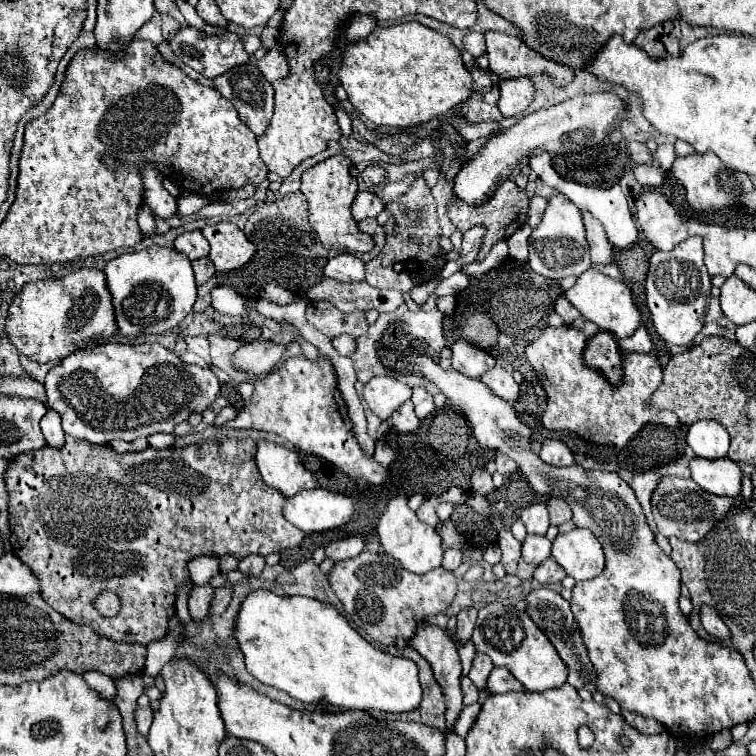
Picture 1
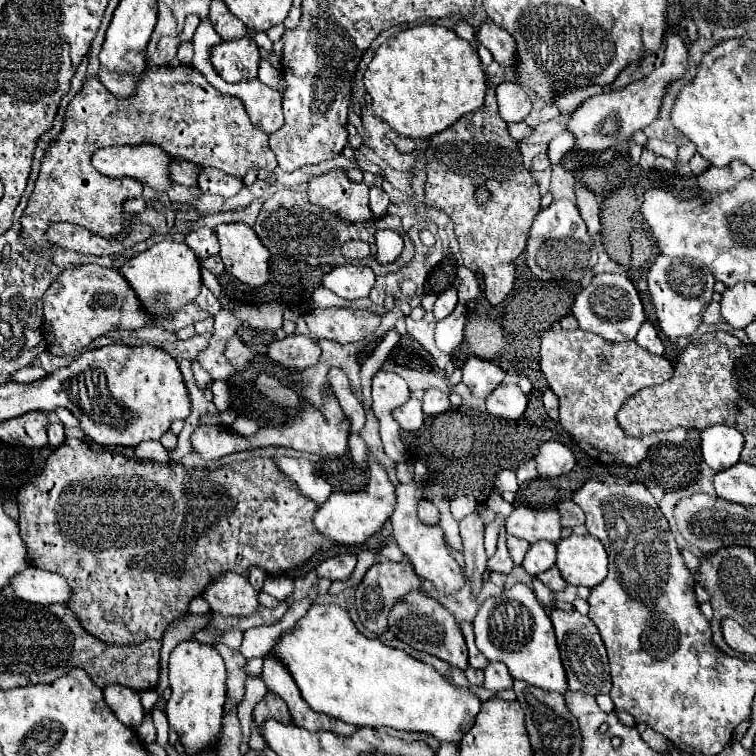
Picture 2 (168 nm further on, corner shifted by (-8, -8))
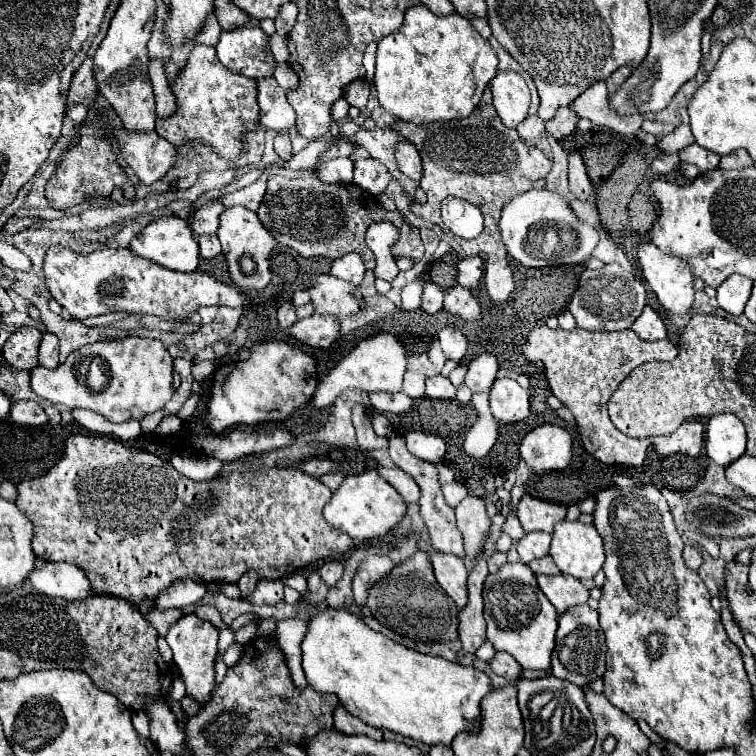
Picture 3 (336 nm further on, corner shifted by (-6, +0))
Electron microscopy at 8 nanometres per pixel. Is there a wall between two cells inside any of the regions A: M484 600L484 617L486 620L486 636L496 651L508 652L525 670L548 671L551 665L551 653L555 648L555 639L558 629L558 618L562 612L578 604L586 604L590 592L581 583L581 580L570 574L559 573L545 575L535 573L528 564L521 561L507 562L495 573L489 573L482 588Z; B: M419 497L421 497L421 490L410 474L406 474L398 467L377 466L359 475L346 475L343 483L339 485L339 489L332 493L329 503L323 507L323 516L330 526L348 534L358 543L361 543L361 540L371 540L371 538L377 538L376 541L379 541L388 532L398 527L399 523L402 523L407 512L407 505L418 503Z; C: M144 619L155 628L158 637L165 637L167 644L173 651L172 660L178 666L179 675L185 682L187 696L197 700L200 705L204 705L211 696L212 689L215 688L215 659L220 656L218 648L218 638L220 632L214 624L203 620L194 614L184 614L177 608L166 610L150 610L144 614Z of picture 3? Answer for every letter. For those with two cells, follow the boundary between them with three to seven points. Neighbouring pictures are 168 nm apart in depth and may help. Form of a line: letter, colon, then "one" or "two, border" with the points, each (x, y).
A: two, border (536, 575), (535, 579), (538, 587), (560, 614)
B: two, border (375, 468), (392, 487), (408, 504)
C: two, border (184, 614), (168, 628), (164, 636)

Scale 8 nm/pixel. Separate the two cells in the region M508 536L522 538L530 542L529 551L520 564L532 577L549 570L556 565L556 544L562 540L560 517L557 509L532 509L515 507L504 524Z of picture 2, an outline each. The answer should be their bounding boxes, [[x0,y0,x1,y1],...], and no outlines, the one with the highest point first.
[[504,507,563,545],[520,542,556,577]]

